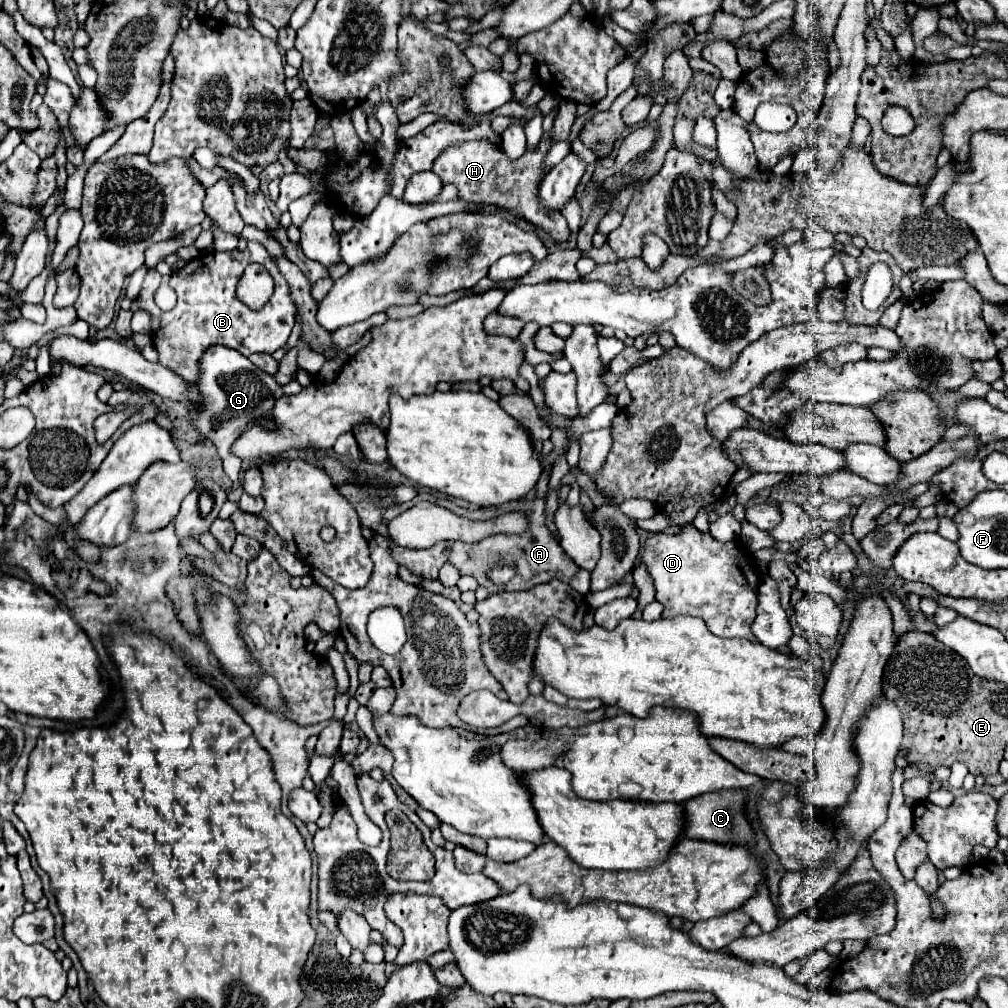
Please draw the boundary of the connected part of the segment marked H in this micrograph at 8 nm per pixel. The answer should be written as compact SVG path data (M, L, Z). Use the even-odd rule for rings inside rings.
M542 138L536 150L526 152L526 156L518 158L518 162L510 162L504 150L498 146L490 146L490 142L466 142L462 146L442 152L434 162L434 172L442 178L444 184L454 184L462 200L516 208L518 214L524 214L528 222L536 224L538 228L548 232L554 242L562 244L562 242L568 242L570 238L570 230L568 230L564 216L562 214L548 216L548 214L542 214L542 210L538 210L538 186L542 180L542 158L546 156L548 150L550 150L550 142Z

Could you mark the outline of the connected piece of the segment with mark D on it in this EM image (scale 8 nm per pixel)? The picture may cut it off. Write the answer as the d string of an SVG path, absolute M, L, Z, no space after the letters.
M690 526L678 534L654 534L650 540L646 540L640 560L646 566L650 578L654 580L656 600L664 606L662 618L674 618L678 614L698 616L706 622L708 630L720 638L754 640L750 626L756 618L756 604L758 604L756 586L760 582L760 570L758 570L754 558L752 558L752 564L748 562L740 542L724 544L724 542L712 538L710 532L700 534L694 526Z

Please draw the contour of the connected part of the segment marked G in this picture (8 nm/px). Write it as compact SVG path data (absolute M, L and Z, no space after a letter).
M226 346L206 350L200 370L202 378L196 382L196 386L202 390L202 394L206 394L206 412L192 410L192 424L202 436L212 440L222 458L224 472L234 480L234 486L240 486L240 460L230 456L230 448L246 426L272 412L274 402L282 396L282 386L274 382L274 376L258 370L248 358L242 358L242 354Z

